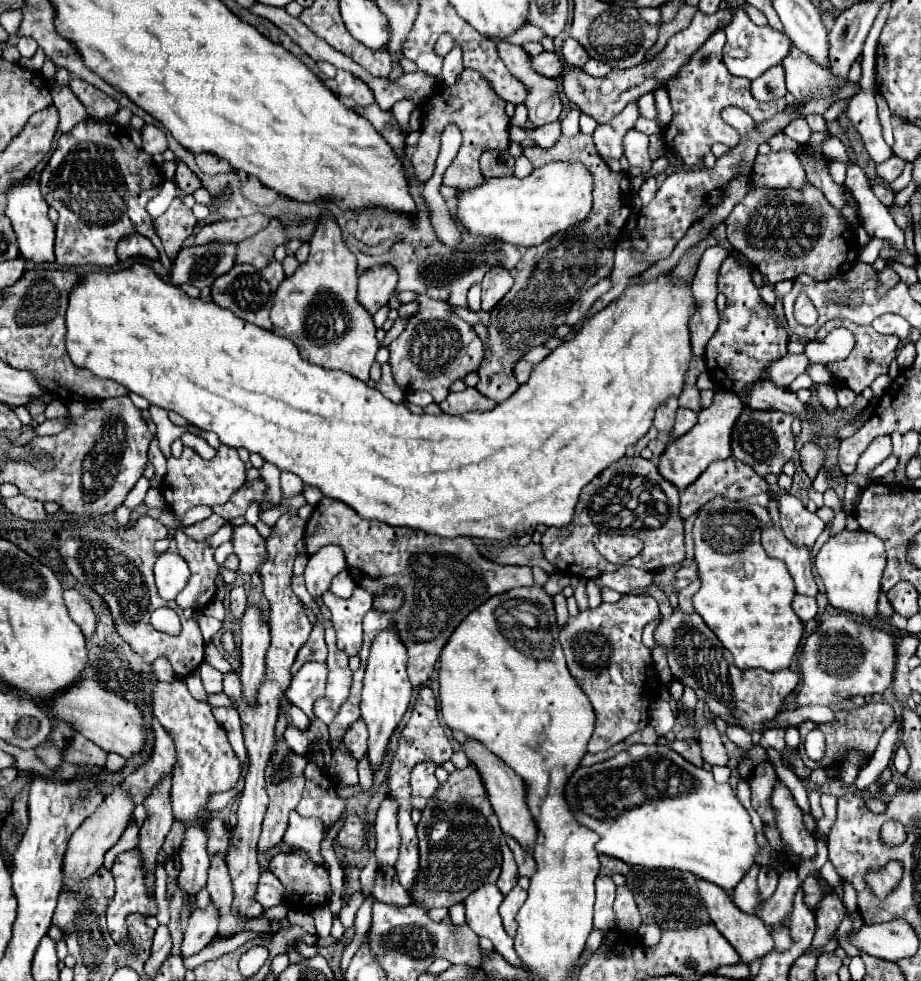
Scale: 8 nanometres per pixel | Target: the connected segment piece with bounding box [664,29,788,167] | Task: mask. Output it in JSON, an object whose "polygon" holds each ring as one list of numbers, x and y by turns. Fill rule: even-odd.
{"polygon":[[722,29,714,31,702,43,702,47,696,49,696,53,680,67,680,71,672,79,666,81,670,103,674,109,674,117,668,123,668,127,664,129,664,141,666,141,670,151,680,153,686,167,704,165,704,155,710,153,714,143,724,143,728,147,736,147,738,131,732,129,730,125,726,125,720,117,720,111,724,107,728,107,728,105,740,107,754,121,762,123,764,119,772,119,772,115,776,115,776,111,784,111,784,107,788,105,786,99,778,99,778,101,770,101,770,103,758,103,750,93,752,81,734,77,728,71,728,67,724,67,724,59,722,59,724,43,726,43,724,31]]}

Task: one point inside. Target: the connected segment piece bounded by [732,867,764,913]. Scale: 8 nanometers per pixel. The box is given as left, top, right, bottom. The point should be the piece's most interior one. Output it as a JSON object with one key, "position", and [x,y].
{"position":[746,896]}

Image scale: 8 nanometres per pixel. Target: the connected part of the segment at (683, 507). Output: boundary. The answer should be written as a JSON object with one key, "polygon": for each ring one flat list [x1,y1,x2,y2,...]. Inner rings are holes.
{"polygon":[[730,457,724,461,714,461,692,485,688,485,684,491,680,491,680,509,678,511,680,511,682,519,688,519,692,513,696,513,704,503,708,503,716,495,726,495,728,499,744,501,744,499,748,499,752,495,760,495,764,491,768,491,768,483,760,475,756,475,756,471,752,471,752,467]]}

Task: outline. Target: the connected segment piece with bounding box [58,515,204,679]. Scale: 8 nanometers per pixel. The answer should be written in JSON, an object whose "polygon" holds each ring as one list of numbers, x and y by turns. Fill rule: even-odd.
{"polygon":[[142,515,134,525,106,529,94,521,72,525,70,521,60,523,60,545,58,551,68,567,68,571,84,585,92,587,108,605,118,635,144,659,154,661,158,655,166,655,174,665,174,673,180,679,186,679,196,671,204,659,204,639,198,629,198,623,186,619,176,601,164,601,154,583,152,567,160,553,154,551,158,539,168,537,168,529,156,519],[158,607,172,607,178,617,182,617,180,637,170,637,156,631,150,625,150,613]]}

